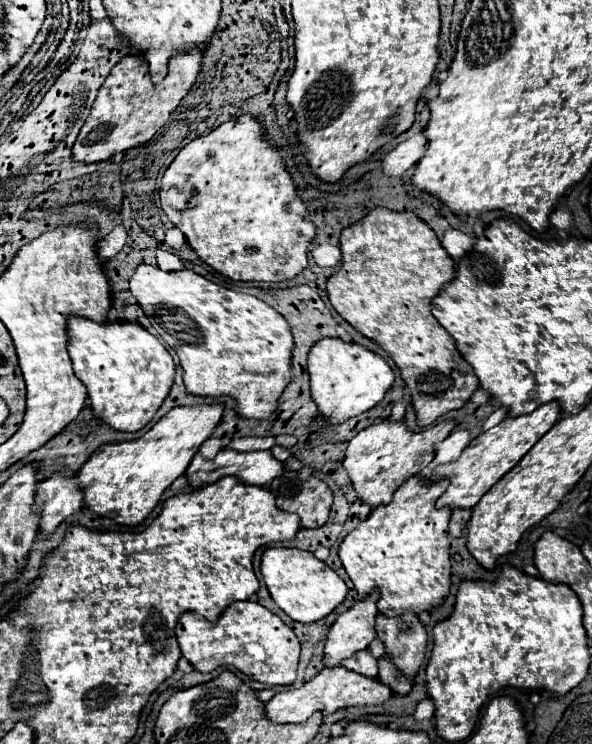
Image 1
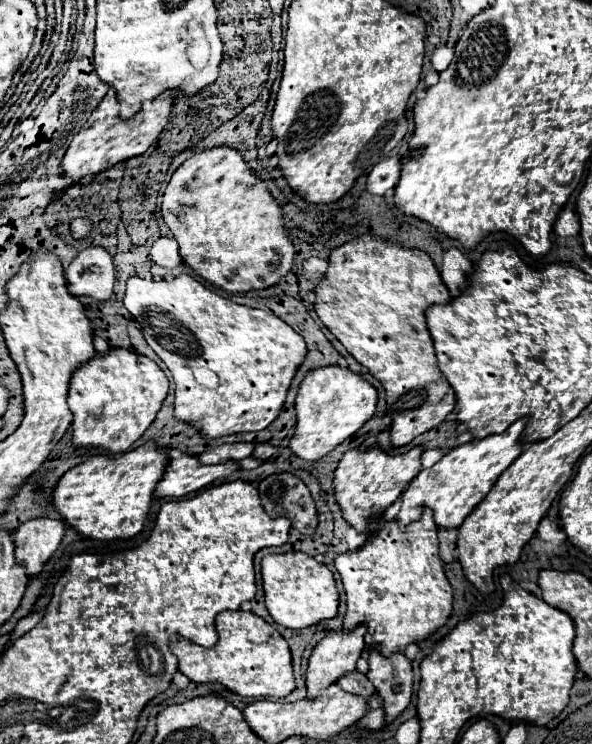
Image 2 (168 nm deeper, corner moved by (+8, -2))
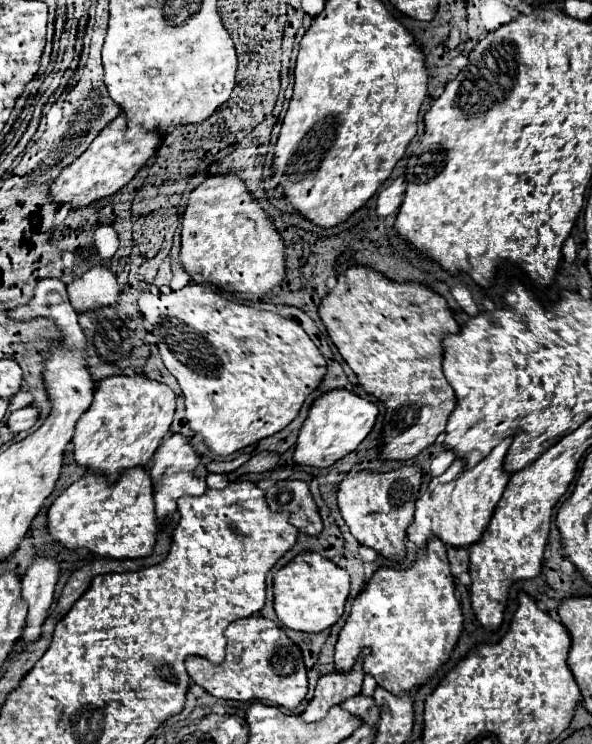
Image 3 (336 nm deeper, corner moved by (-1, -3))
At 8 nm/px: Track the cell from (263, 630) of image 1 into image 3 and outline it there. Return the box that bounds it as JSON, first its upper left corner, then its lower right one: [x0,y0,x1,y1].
[186,617,308,709]

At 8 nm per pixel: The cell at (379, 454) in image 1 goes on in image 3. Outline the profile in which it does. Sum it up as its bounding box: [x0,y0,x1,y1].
[338,467,422,561]

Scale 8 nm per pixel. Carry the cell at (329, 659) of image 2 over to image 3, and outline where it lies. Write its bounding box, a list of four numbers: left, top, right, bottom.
[302,661,362,723]

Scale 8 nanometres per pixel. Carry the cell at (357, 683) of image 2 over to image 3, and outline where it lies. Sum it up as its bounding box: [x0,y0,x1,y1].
[342,695,380,725]

